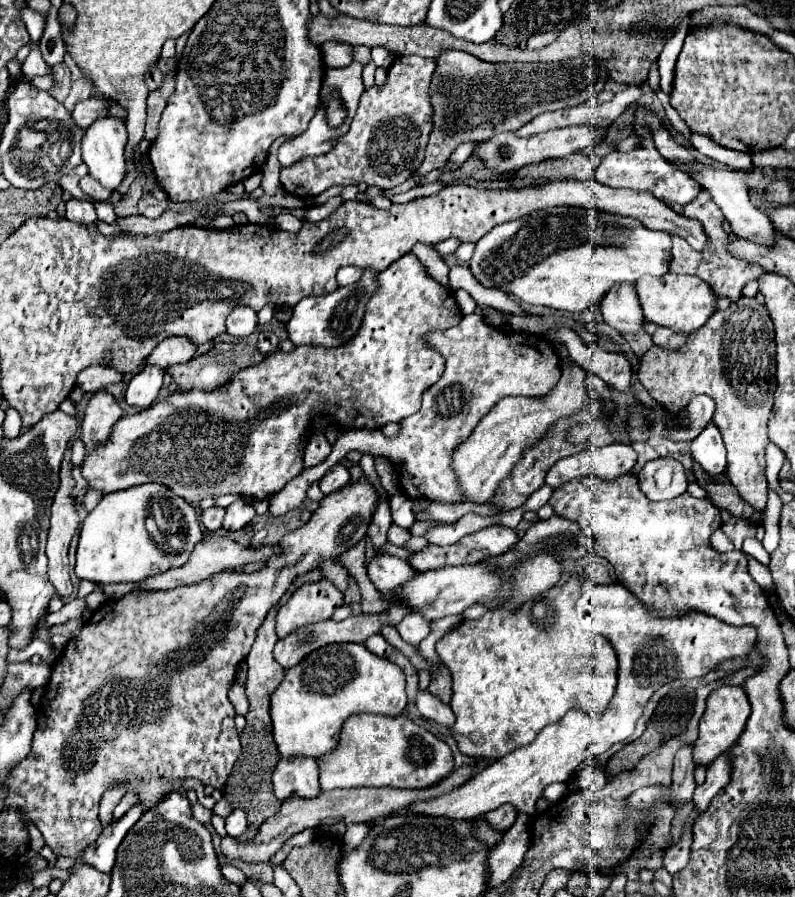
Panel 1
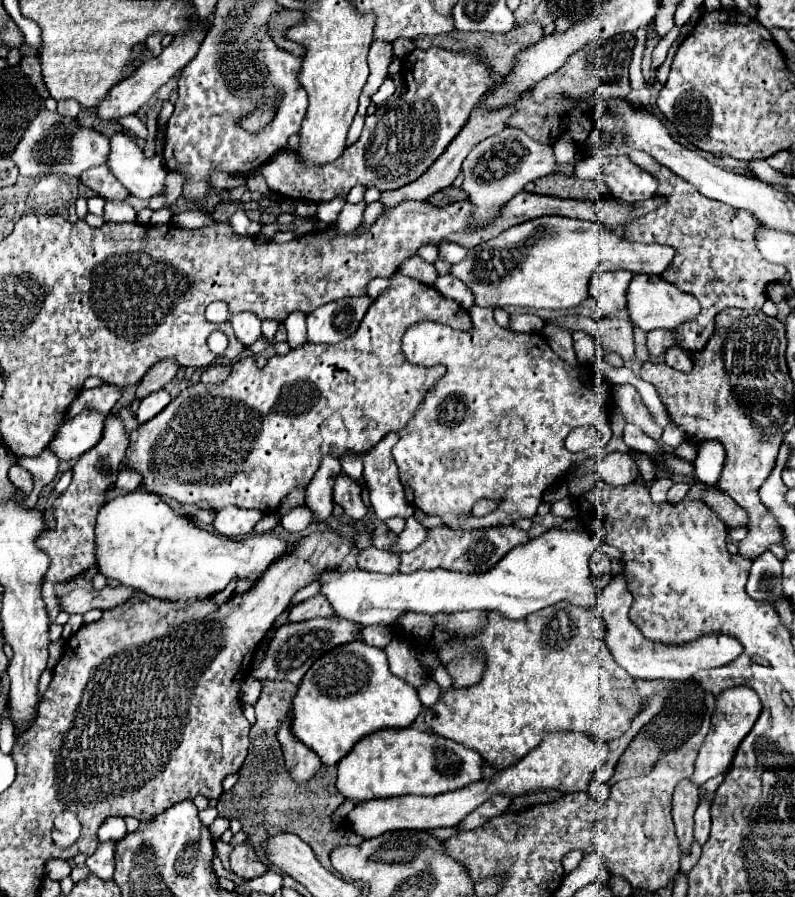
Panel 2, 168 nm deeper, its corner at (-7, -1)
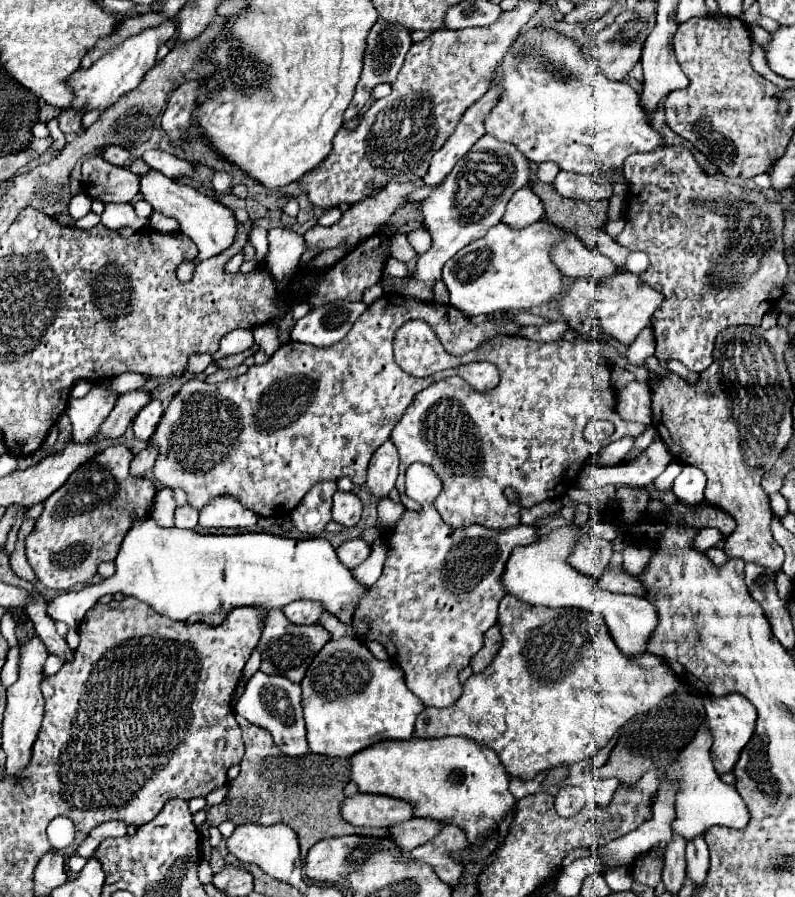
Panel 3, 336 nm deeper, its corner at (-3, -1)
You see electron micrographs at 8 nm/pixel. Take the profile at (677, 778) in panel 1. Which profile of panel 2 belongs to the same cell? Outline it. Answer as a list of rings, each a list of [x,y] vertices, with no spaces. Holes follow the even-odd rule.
[[[689,780],[679,782],[673,792],[673,822],[681,854],[687,854],[693,844],[693,814],[697,806],[699,788]]]

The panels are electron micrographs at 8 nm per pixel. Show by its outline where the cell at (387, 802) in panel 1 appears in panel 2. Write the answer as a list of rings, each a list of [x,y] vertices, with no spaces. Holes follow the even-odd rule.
[[[239,844],[231,852],[231,870],[243,880],[251,880],[263,876],[267,872],[267,866],[257,860],[253,848],[249,848],[247,844]]]

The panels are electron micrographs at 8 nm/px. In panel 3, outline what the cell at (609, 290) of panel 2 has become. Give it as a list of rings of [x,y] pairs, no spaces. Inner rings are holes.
[[[569,236],[563,244],[555,246],[553,260],[571,278],[609,278],[619,272],[607,256],[589,250],[577,236]]]

